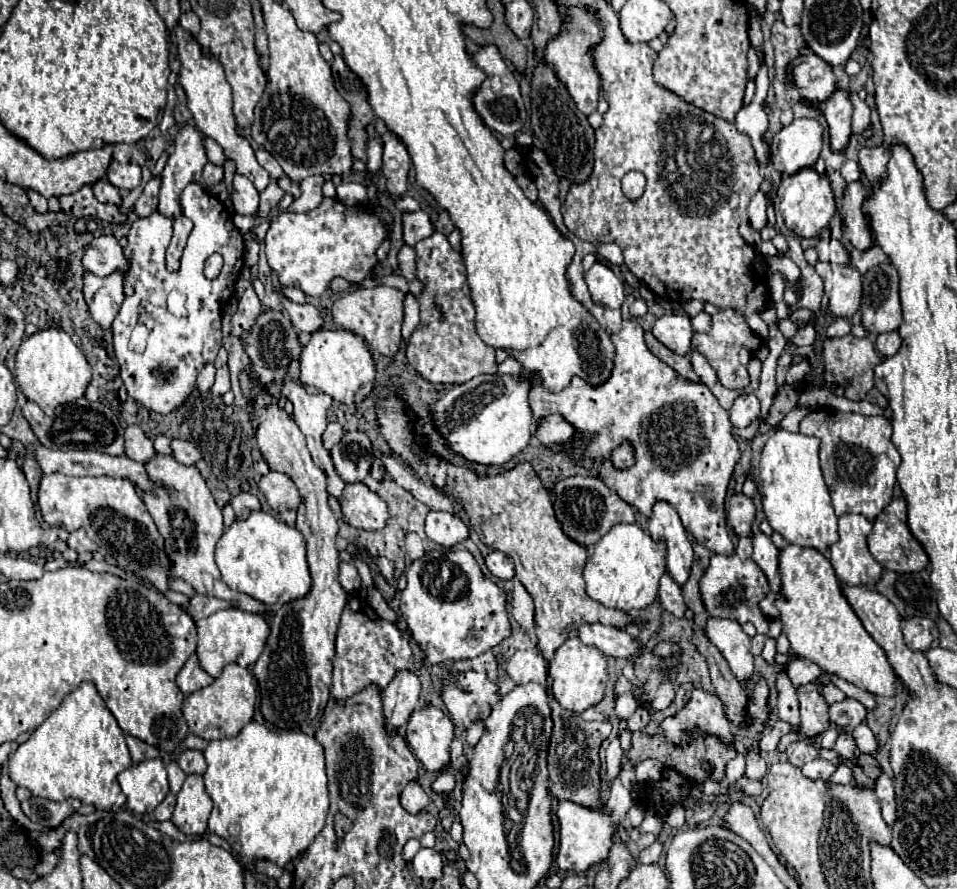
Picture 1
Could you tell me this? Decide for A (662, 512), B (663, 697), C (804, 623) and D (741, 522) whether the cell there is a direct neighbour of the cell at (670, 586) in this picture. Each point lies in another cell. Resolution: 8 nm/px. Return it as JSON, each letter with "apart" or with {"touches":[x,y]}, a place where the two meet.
{"A":{"touches":[673,579]},"B":"apart","C":"apart","D":"apart"}

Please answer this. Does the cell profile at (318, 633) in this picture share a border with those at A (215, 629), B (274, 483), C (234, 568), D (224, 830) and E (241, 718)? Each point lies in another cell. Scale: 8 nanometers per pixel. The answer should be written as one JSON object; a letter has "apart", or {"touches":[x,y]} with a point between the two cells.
{"A":{"touches":[264,645]},"B":{"touches":[292,482]},"C":{"touches":[308,568]},"D":{"touches":[282,730]},"E":{"touches":[254,681]}}

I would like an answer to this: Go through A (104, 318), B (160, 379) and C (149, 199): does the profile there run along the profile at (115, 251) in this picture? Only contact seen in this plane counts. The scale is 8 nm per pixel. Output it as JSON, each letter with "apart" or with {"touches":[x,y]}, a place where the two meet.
{"A":{"touches":[106,275]},"B":{"touches":[128,261]},"C":"apart"}

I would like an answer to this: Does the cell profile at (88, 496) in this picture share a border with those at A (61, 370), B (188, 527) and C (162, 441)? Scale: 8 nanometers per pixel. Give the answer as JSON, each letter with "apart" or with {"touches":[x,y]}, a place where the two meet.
{"A":"apart","B":{"touches":[158,532]},"C":"apart"}

